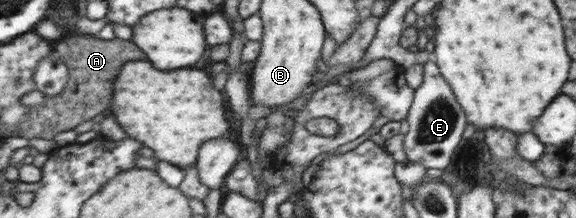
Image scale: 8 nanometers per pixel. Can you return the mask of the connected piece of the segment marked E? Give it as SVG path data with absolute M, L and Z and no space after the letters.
M431 38L424 46L424 51L429 54L429 58L425 63L422 63L423 80L415 90L411 108L405 118L409 126L403 136L402 149L407 161L419 163L426 169L443 170L450 162L455 146L459 144L466 125L466 118L463 109L456 103L450 86L439 74L432 55L433 48L433 38Z

